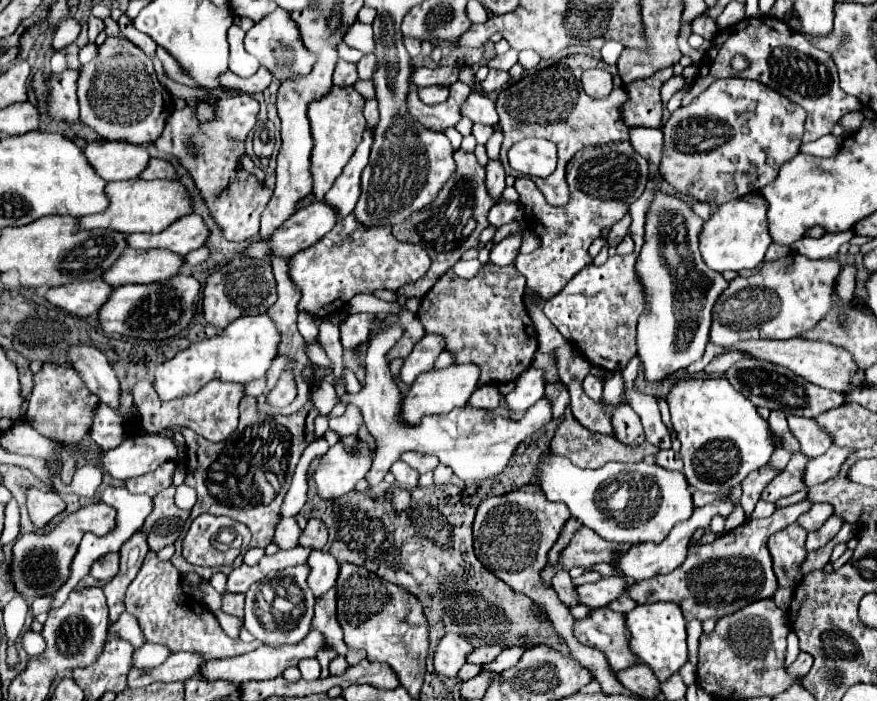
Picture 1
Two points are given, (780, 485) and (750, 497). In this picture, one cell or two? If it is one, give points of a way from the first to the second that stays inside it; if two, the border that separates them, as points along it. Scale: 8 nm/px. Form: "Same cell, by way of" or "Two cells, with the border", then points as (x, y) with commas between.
Two cells, with the border (760, 499), (760, 495), (766, 488), (766, 485), (776, 477), (778, 472)

